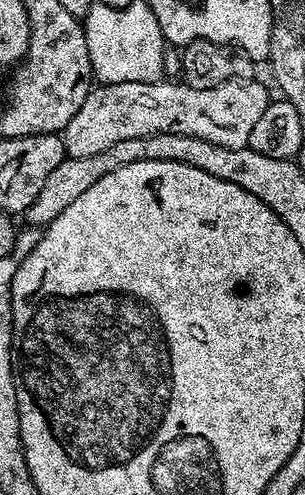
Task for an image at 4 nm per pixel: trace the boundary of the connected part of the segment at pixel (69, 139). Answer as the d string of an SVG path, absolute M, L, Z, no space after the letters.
M258 80L230 81L212 89L194 89L182 83L176 85L163 85L164 83L113 83L105 85L96 84L91 93L81 103L81 111L69 119L69 123L61 130L63 151L67 157L88 157L97 155L97 151L105 151L105 147L113 147L113 143L121 143L121 139L141 139L145 135L158 133L176 133L177 135L191 135L209 143L217 143L221 147L234 149L248 148L249 131L257 119L265 111L269 103L267 89L258 85Z

